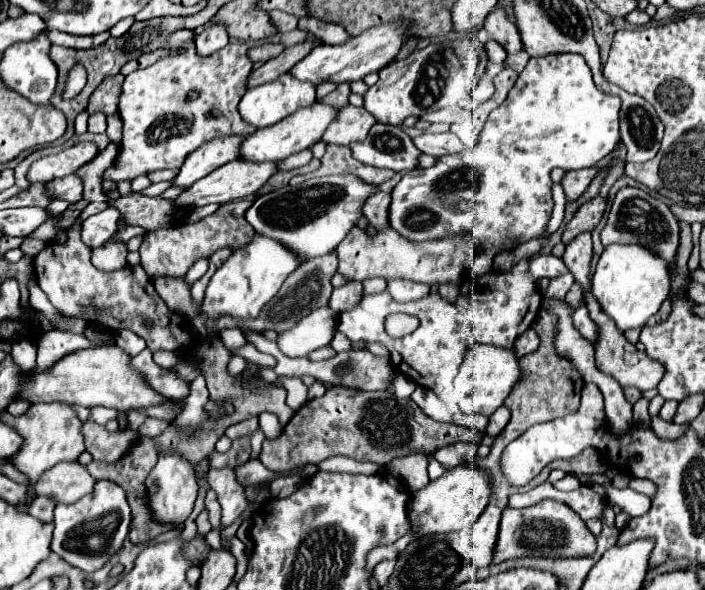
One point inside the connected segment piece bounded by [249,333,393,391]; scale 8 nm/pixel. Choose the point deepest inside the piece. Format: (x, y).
(361, 369)

